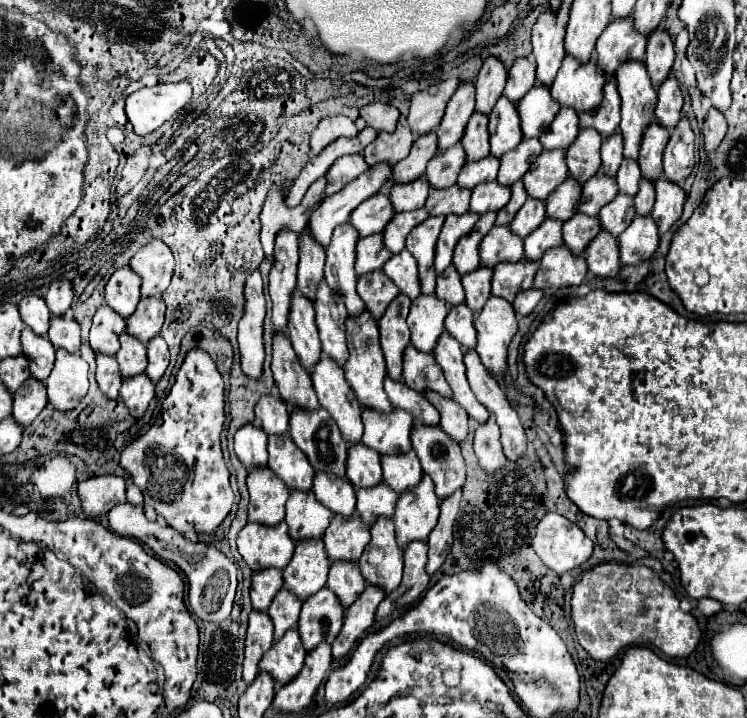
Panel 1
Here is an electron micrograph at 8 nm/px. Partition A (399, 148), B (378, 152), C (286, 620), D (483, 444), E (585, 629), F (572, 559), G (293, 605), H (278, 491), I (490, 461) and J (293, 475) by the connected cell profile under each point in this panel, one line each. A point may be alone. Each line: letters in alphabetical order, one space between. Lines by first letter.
A B
C G
D I
E
F
H
J

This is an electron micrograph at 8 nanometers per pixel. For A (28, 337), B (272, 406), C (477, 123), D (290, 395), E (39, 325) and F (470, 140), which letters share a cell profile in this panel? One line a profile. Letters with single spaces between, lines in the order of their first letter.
A
B
C F
D
E

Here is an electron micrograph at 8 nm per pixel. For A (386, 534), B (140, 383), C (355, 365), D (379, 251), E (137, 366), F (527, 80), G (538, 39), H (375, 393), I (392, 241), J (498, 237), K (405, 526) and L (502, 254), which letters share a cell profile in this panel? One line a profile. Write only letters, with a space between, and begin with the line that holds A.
A
B
C H
D
E
F
G
I
J L
K

